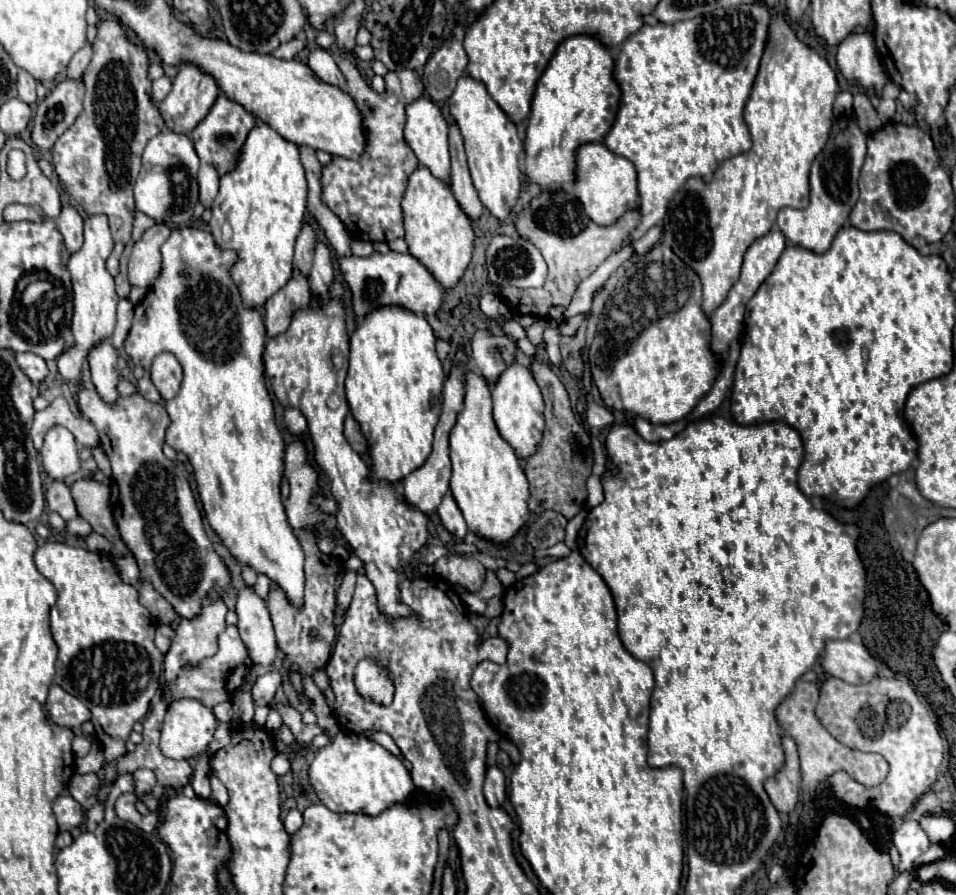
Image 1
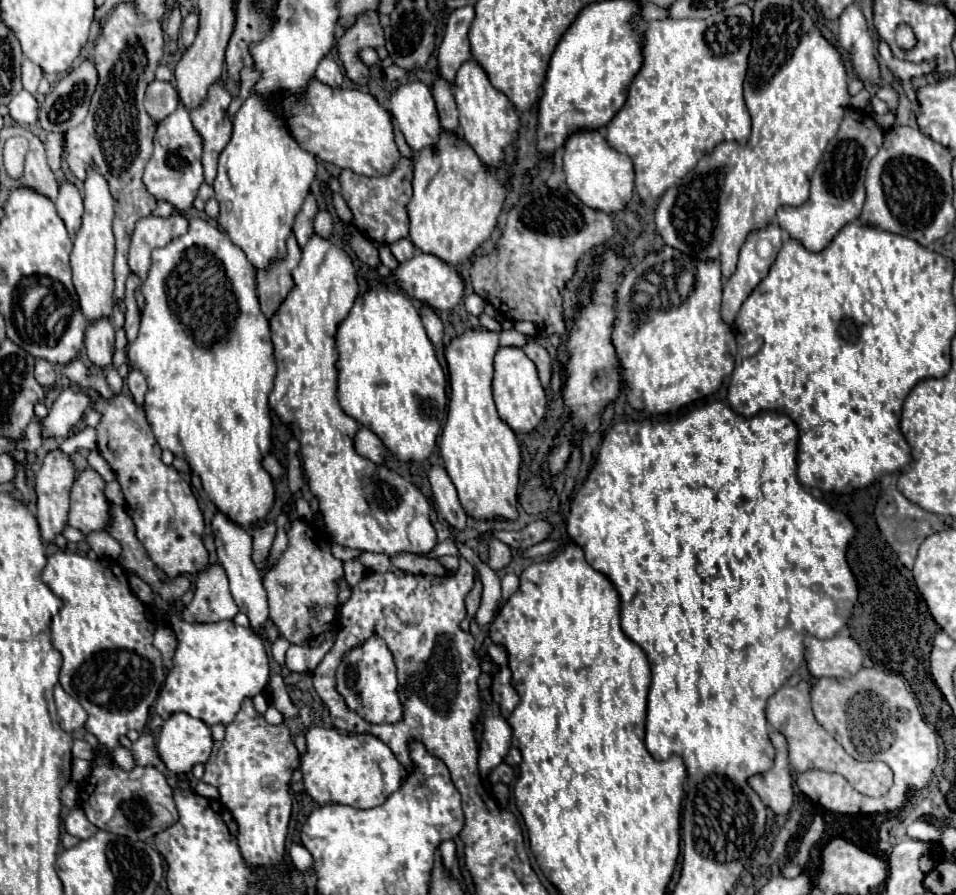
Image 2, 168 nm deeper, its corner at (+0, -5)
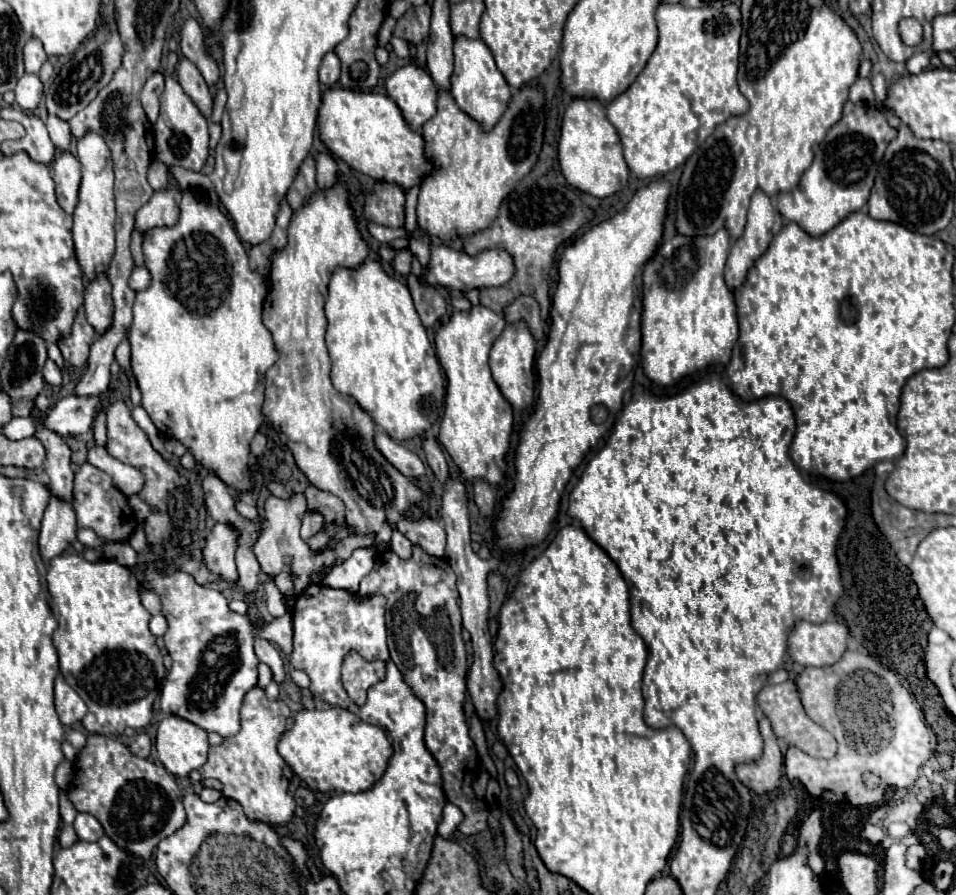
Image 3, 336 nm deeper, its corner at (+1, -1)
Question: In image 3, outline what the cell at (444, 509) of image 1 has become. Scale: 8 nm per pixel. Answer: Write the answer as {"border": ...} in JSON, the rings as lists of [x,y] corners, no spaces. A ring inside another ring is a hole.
{"border":[[[427,439],[427,441],[423,441],[423,451],[425,451],[427,463],[429,463],[431,471],[435,473],[435,477],[439,479],[439,483],[445,483],[449,479],[449,463],[445,459],[441,445],[435,439]]]}

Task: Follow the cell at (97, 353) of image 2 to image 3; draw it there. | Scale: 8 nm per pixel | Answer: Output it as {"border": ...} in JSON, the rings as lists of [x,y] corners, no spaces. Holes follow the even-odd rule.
{"border":[[[105,275],[85,285],[85,317],[97,335],[103,335],[113,325],[111,283]]]}

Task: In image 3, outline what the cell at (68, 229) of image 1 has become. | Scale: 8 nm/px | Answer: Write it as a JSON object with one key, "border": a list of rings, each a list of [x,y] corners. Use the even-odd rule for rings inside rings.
{"border":[[[69,153],[57,155],[53,161],[53,181],[55,181],[55,195],[61,209],[71,215],[79,201],[79,183],[81,183],[81,167],[79,161]]]}

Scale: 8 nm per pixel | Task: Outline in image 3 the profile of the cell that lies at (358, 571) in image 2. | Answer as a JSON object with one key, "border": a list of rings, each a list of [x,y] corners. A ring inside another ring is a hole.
{"border":[[[365,535],[365,537],[347,537],[347,539],[343,539],[343,541],[337,543],[335,553],[337,553],[337,557],[339,557],[341,561],[345,561],[345,559],[355,551],[355,549],[365,547],[365,545],[373,545],[373,537],[375,537],[375,535]]]}

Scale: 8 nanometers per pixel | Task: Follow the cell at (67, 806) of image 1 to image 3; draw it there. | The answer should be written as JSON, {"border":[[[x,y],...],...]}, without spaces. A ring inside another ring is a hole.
{"border":[[[77,813],[73,821],[73,829],[81,841],[95,841],[103,837],[101,823],[93,815],[87,815],[87,813]]]}

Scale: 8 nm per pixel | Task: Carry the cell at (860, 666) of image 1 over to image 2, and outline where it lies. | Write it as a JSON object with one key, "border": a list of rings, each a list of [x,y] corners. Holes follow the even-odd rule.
{"border":[[[850,635],[804,639],[806,663],[814,677],[850,677],[862,667],[862,649]]]}

